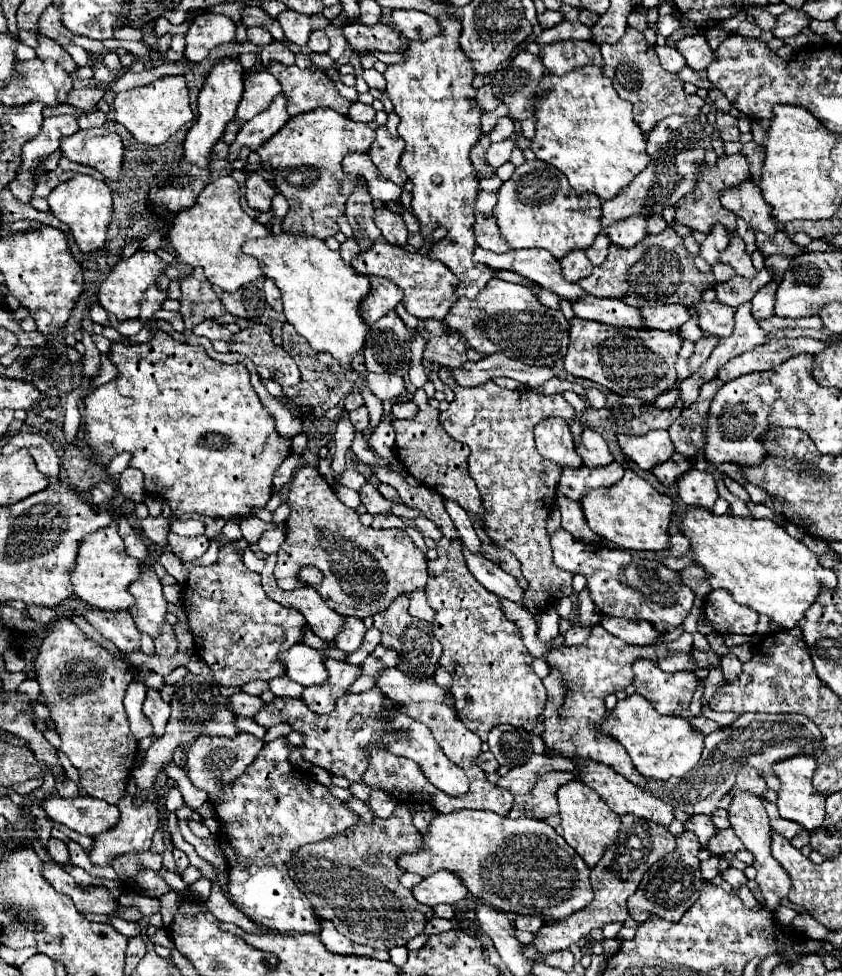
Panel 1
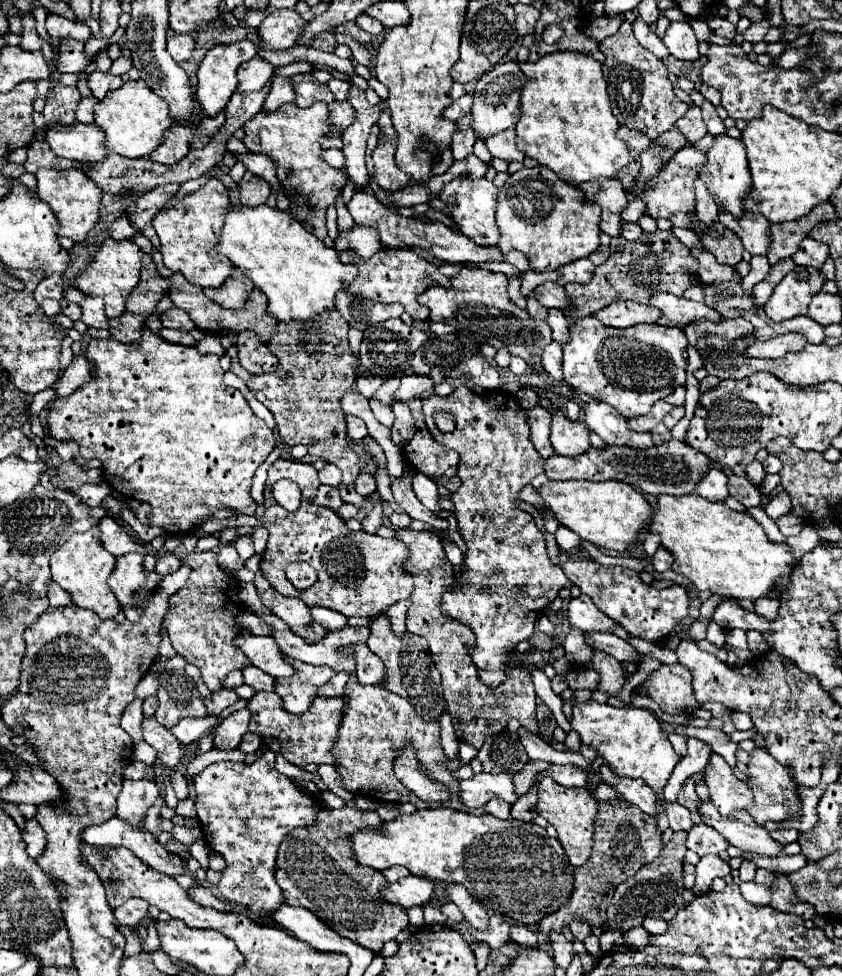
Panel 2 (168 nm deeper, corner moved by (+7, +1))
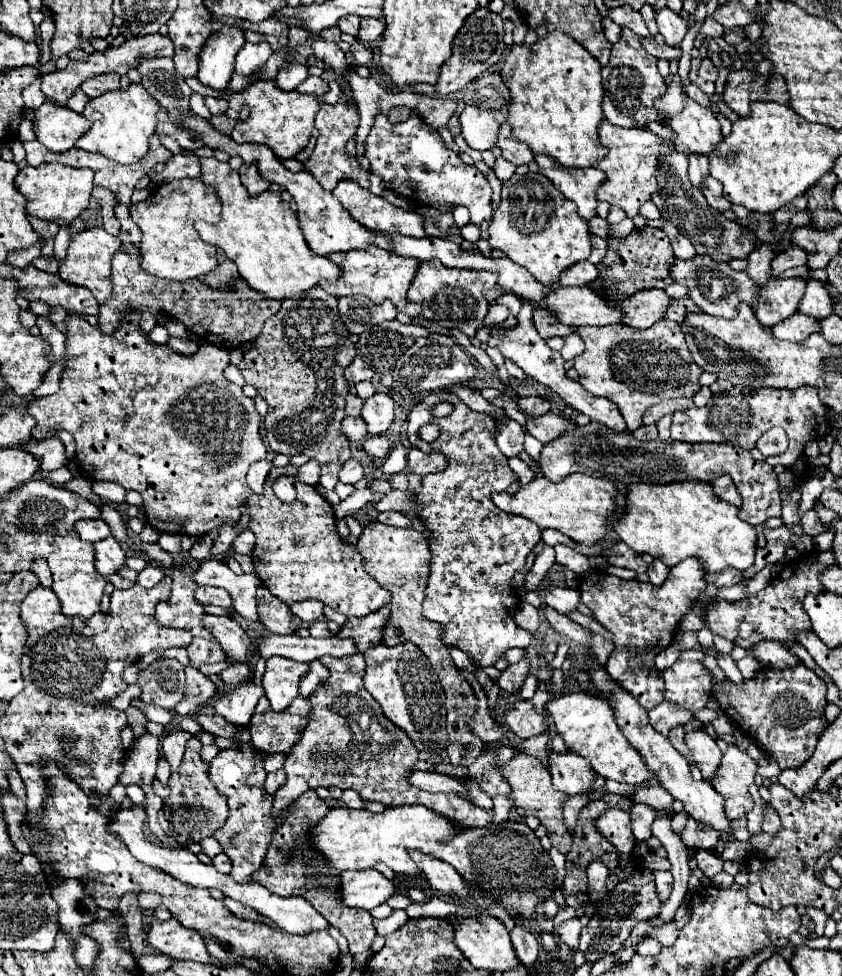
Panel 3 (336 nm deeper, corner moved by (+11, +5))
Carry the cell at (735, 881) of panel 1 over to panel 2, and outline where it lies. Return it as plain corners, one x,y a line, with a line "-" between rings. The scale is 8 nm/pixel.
703,856
697,864
697,882
693,886
693,892
705,894
709,892
709,886
715,878
725,878
731,872
729,864
723,862
719,856

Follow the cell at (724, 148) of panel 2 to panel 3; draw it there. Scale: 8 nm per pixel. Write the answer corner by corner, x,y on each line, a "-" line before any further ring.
665,80
665,84
667,84
667,92
661,98
655,100
655,108
657,108
657,114
659,114
659,122
675,132
671,142
675,144
675,148
679,152
685,152
685,154
691,154
691,152
711,154
715,144
723,140
715,112
711,108
705,108
705,106
697,104
695,100
687,98
681,92
681,82

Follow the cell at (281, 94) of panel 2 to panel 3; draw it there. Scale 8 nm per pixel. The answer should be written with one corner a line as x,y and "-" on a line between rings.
291,62
287,66
281,66
281,70
277,72
277,86
281,90
295,90
299,86
299,82
303,82
309,76
307,66
299,64
299,62

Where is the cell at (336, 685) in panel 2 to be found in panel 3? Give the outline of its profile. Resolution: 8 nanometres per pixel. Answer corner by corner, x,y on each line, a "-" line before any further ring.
319,660
309,662
309,672
299,682
299,694
309,696
323,680
327,680
327,668
323,668

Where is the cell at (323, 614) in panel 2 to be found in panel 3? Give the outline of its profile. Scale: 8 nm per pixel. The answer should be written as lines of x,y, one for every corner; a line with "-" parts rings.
307,600
307,602
295,602
289,606
289,610
299,616
303,622
315,622
323,618
323,602

